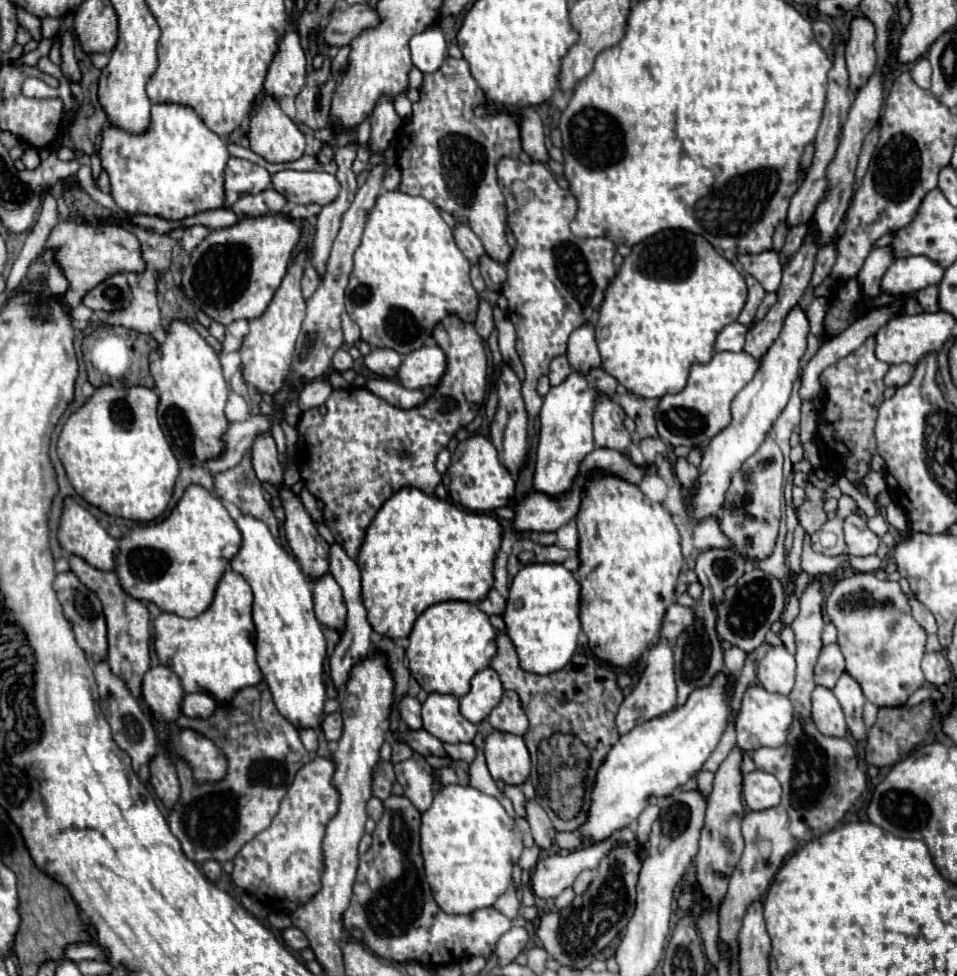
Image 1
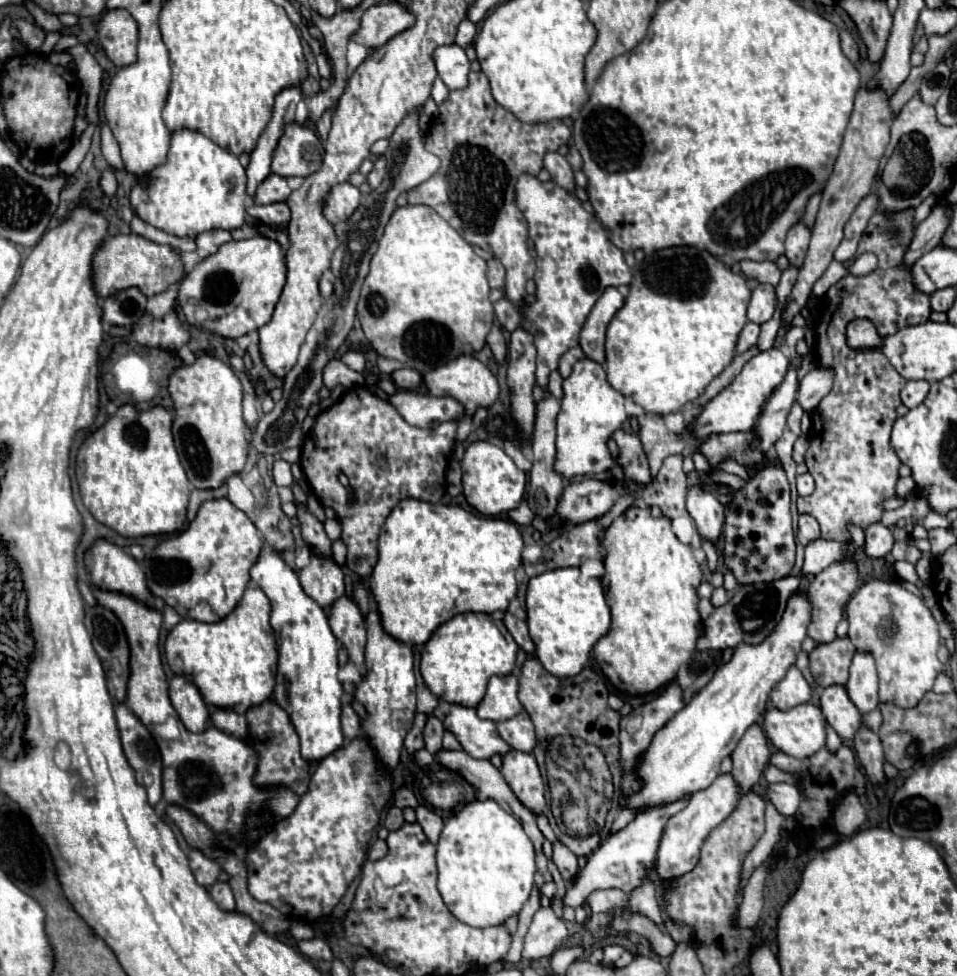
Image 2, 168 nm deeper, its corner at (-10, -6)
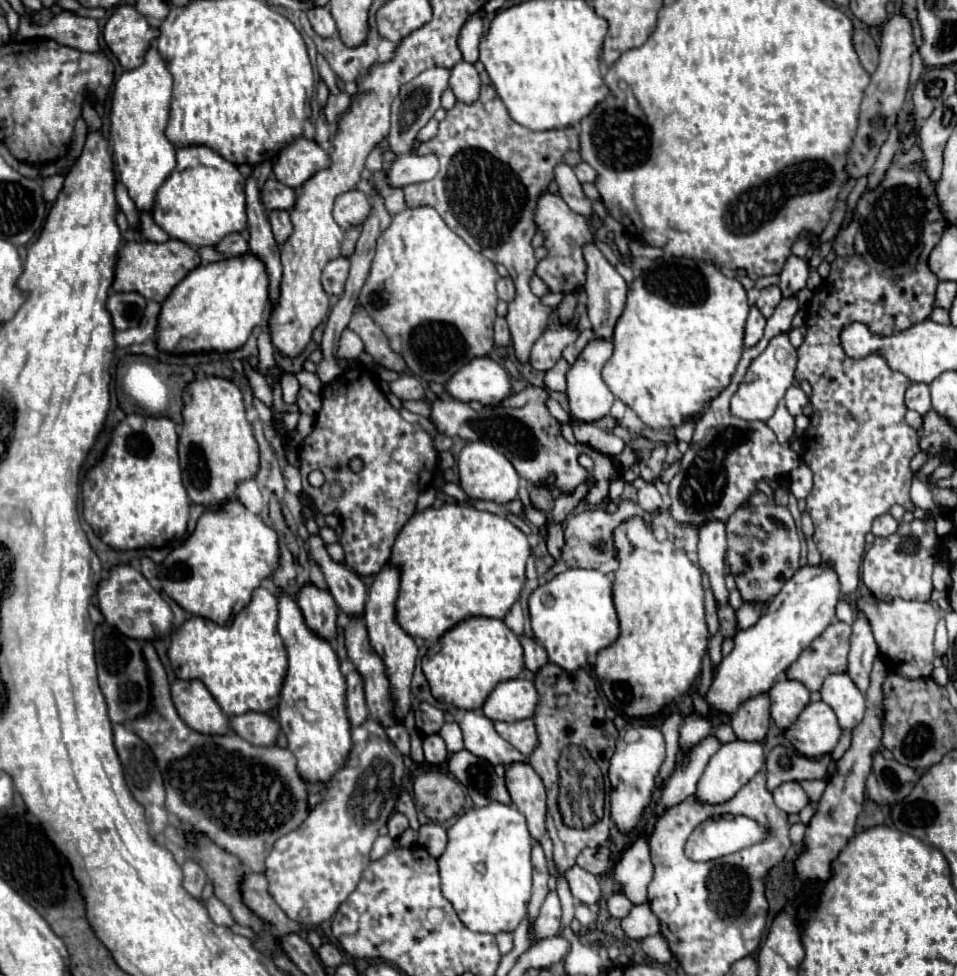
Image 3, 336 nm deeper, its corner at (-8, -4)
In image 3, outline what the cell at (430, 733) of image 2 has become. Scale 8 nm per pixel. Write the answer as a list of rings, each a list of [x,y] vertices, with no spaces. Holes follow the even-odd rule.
[[[425,735],[423,751],[425,751],[425,761],[431,765],[441,765],[449,757],[449,753],[445,749],[445,741],[439,735]]]

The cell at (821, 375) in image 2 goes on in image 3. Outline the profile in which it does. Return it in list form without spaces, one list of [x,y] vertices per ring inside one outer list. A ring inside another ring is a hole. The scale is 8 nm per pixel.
[[[791,387],[787,391],[787,395],[785,395],[785,407],[787,407],[787,411],[793,417],[797,417],[799,413],[803,413],[805,405],[807,405],[807,395],[803,393],[803,389],[801,387]]]

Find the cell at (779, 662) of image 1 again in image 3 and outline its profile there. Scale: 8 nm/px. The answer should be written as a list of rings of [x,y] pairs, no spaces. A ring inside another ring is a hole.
[[[783,679],[775,683],[769,689],[769,697],[771,717],[779,731],[787,731],[795,723],[795,717],[799,717],[799,713],[809,705],[809,691],[799,681]]]

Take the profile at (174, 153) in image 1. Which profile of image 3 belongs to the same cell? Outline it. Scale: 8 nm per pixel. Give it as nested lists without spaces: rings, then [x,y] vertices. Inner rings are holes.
[[[209,147],[177,149],[177,167],[159,187],[151,215],[173,239],[191,247],[215,247],[225,235],[241,233],[247,227],[245,177]]]

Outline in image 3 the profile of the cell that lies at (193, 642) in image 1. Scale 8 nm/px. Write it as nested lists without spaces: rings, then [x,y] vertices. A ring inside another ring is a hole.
[[[259,587],[231,627],[219,627],[205,617],[187,619],[171,635],[169,659],[175,675],[203,681],[229,717],[275,709],[287,673],[287,651],[277,633],[277,613],[277,597]]]

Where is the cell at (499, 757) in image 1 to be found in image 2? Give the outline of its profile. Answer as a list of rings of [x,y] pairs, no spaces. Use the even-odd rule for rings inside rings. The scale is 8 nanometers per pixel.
[[[511,749],[503,755],[501,775],[507,785],[519,797],[519,801],[533,813],[541,813],[545,807],[545,785],[537,761],[531,753]]]

